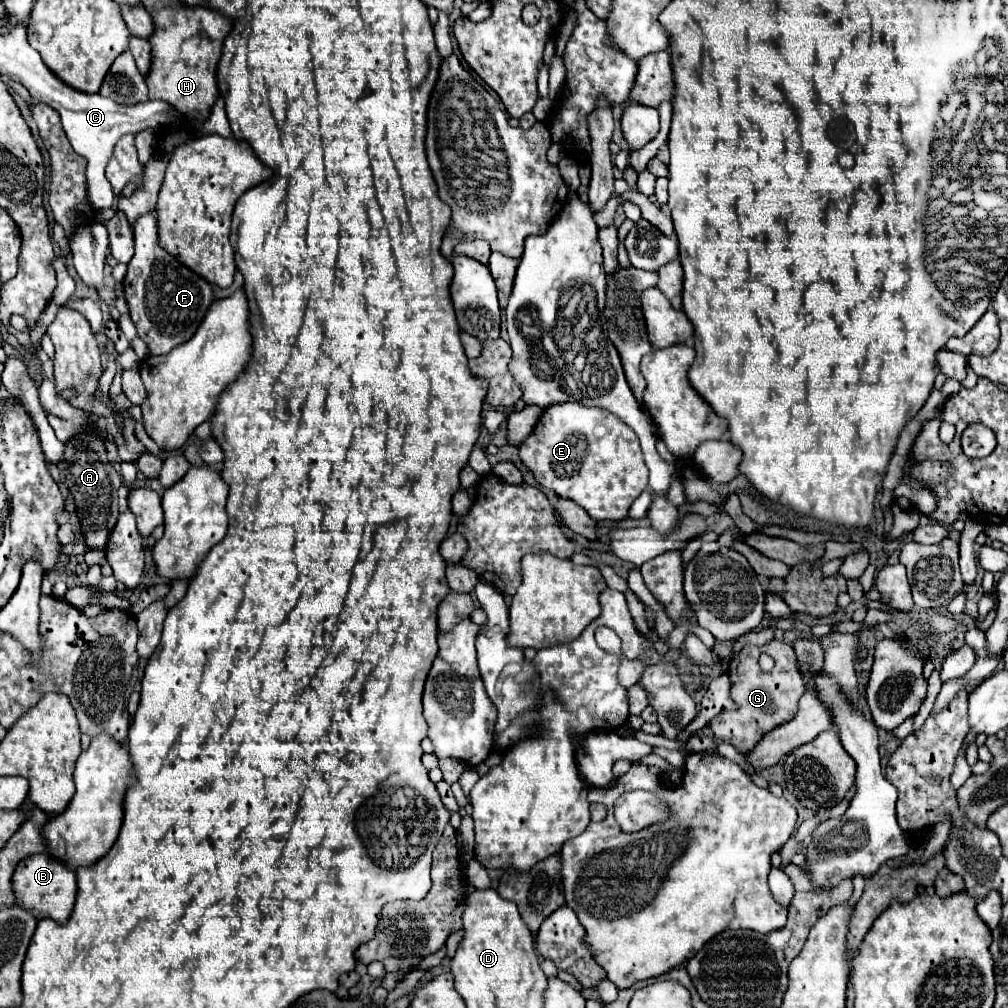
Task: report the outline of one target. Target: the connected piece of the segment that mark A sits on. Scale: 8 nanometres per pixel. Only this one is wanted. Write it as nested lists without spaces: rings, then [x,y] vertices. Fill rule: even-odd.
[[[79,436],[77,440],[71,440],[71,444],[65,446],[65,456],[69,456],[69,474],[65,474],[65,482],[75,498],[77,512],[81,518],[83,534],[87,538],[89,548],[103,550],[109,532],[113,530],[117,522],[117,490],[121,486],[119,472],[109,464],[107,452],[95,436]]]

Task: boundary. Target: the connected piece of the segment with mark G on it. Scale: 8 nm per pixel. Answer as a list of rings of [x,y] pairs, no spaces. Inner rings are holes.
[[[771,640],[765,646],[745,646],[729,662],[729,678],[731,678],[731,698],[735,700],[737,710],[717,714],[709,722],[709,726],[717,738],[733,744],[737,752],[749,754],[767,732],[789,722],[795,716],[799,696],[805,692],[805,680],[803,674],[799,672],[793,646],[777,640]],[[761,654],[769,654],[775,660],[775,668],[771,672],[761,672],[757,662]]]

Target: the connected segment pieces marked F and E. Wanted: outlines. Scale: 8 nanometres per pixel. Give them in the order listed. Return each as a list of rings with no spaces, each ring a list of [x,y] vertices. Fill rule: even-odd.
[[[155,214],[139,216],[133,224],[133,234],[135,256],[131,258],[127,276],[123,280],[125,300],[129,304],[129,314],[137,326],[139,338],[147,344],[151,354],[159,356],[171,352],[175,346],[187,342],[195,334],[209,304],[213,302],[213,288],[207,280],[161,248]]]
[[[577,402],[553,404],[543,410],[533,434],[519,446],[519,456],[541,486],[571,498],[593,520],[621,522],[635,498],[647,490],[647,468],[637,436],[603,408],[585,408]]]

